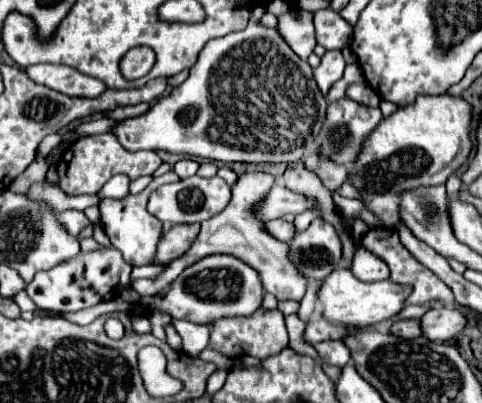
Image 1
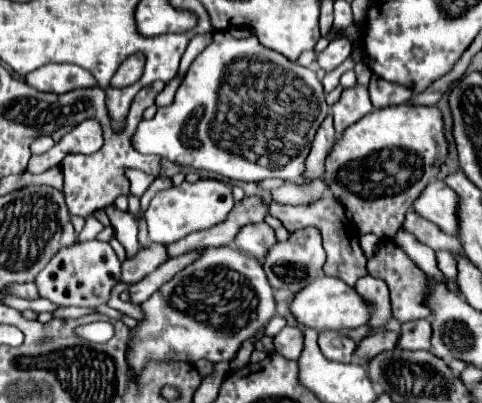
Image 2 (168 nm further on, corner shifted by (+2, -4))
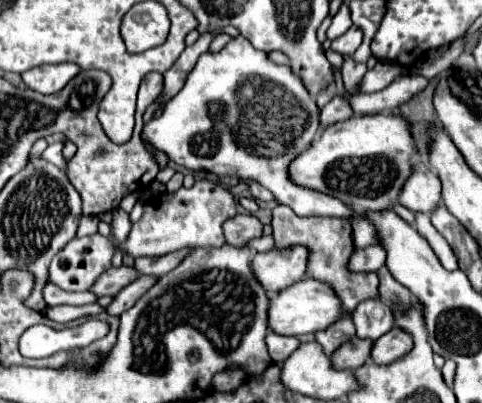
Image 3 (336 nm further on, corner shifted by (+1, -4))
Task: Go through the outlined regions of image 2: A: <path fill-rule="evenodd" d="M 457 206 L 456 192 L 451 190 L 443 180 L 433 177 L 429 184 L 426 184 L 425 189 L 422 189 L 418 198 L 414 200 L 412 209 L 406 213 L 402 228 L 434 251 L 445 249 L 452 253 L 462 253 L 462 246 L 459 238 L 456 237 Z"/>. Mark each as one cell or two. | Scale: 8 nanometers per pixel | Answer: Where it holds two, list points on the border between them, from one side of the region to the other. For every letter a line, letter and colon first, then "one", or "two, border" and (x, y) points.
A: two, border (411, 209), (428, 221), (435, 223), (443, 231), (455, 236)

